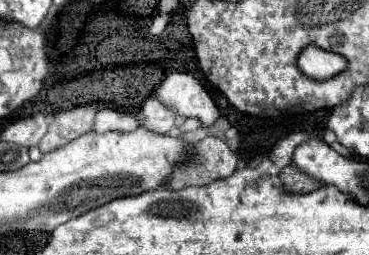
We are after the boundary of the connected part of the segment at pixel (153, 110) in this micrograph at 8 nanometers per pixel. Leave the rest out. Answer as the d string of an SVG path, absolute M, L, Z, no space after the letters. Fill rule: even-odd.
M154 95L148 97L142 105L142 109L138 111L140 125L144 125L146 129L152 129L156 133L170 133L176 125L176 117L178 117L176 111L166 107Z

